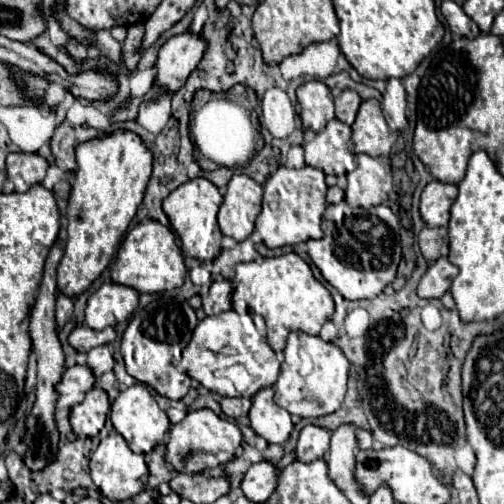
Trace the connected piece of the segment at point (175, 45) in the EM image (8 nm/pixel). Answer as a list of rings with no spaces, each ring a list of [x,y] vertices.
[[[191,30],[171,36],[159,50],[157,58],[157,76],[155,82],[161,84],[167,92],[175,92],[185,84],[187,76],[201,62],[207,42],[201,34],[193,34]]]

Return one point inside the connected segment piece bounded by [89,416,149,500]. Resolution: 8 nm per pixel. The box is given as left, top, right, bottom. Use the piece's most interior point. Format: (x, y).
(119, 473)

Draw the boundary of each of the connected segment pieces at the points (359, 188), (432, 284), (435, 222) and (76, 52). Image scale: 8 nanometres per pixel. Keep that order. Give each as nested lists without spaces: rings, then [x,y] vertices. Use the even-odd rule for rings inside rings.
[[[357,154],[357,168],[347,174],[347,182],[345,202],[361,208],[385,204],[393,186],[389,166],[367,154]]]
[[[445,256],[437,258],[423,274],[417,286],[417,294],[421,298],[441,298],[451,288],[451,280],[457,276],[457,272],[459,268],[451,264]]]
[[[431,180],[421,194],[421,216],[427,226],[447,226],[449,208],[457,196],[457,186],[441,180]]]
[[[69,38],[67,44],[65,44],[65,48],[67,48],[67,52],[69,52],[75,60],[83,60],[83,58],[87,58],[87,48],[85,48],[83,44],[79,44],[75,38]]]

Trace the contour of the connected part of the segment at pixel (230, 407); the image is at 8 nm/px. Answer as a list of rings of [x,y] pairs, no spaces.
[[[223,398],[221,400],[221,410],[229,418],[243,418],[249,414],[251,400],[249,398]]]

